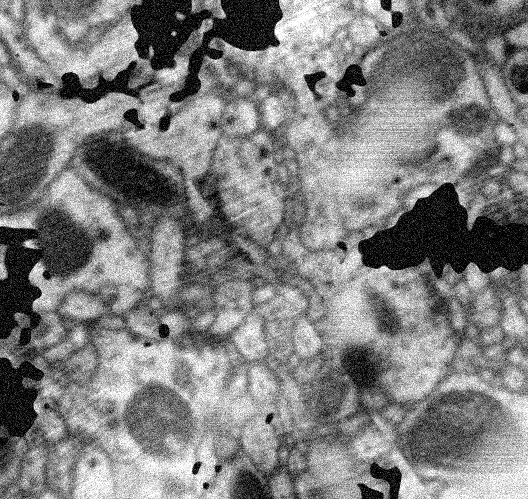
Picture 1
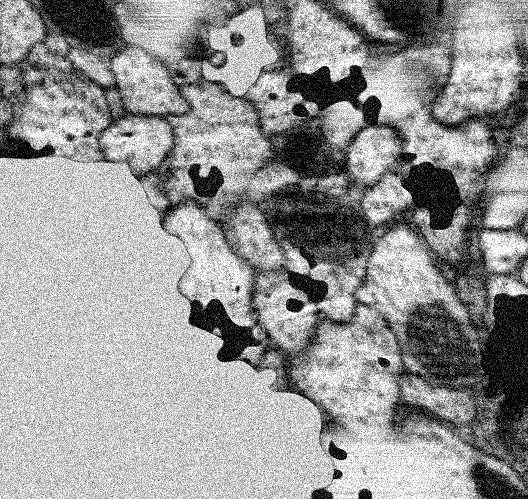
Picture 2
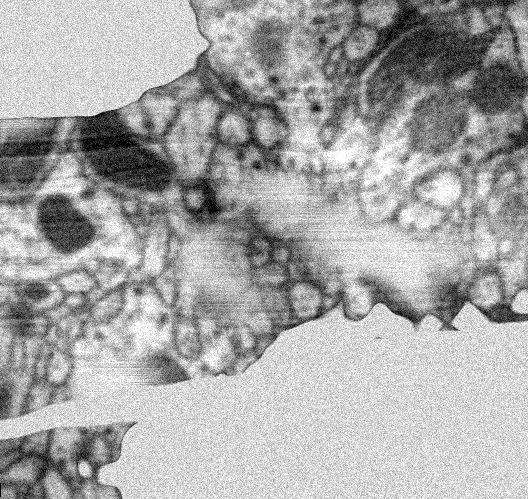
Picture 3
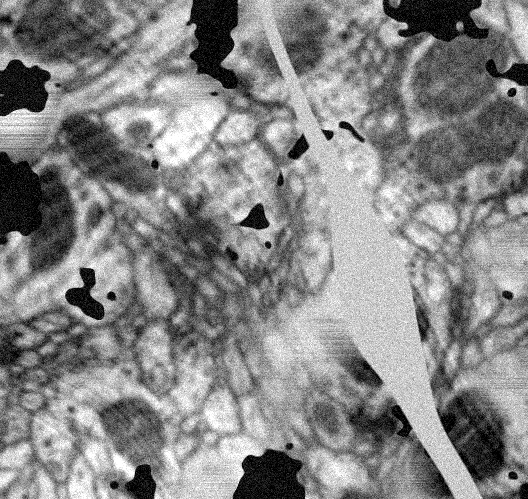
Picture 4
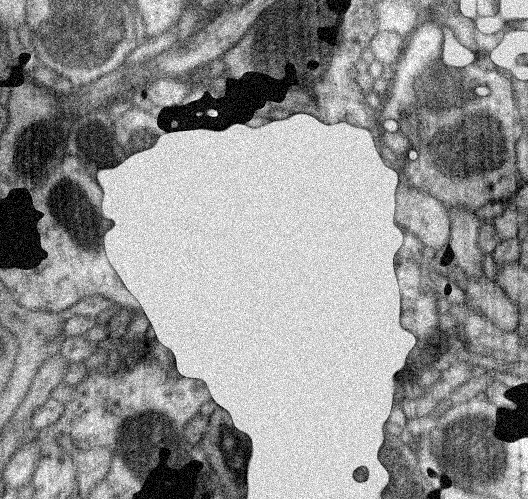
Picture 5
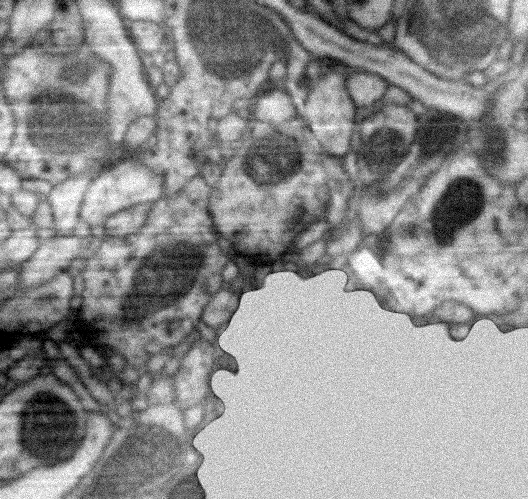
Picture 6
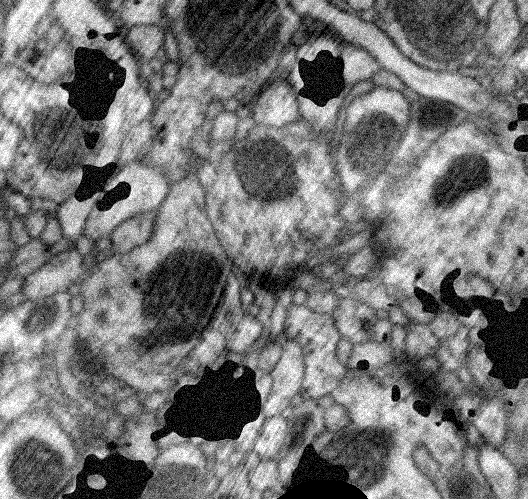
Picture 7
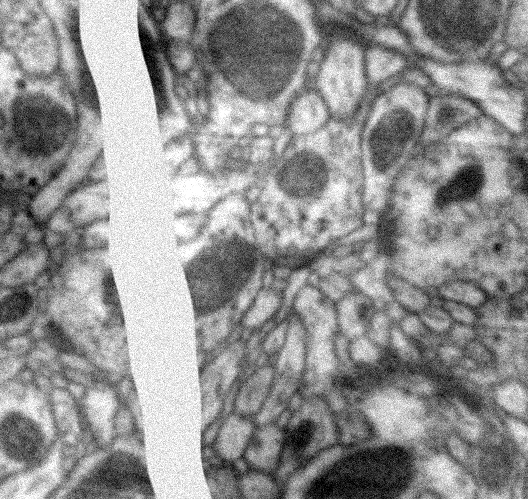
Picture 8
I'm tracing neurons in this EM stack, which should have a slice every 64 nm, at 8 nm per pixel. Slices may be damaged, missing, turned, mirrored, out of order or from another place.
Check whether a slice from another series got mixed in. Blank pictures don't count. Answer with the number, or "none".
2

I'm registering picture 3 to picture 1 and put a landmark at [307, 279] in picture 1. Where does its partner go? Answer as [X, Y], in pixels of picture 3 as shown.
[320, 277]

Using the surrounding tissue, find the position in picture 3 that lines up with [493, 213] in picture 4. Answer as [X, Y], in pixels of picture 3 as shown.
[498, 176]

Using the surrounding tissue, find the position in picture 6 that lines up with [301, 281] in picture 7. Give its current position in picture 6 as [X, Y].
[293, 260]

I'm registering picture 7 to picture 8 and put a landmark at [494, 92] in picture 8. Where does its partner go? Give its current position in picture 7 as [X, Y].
[479, 99]

